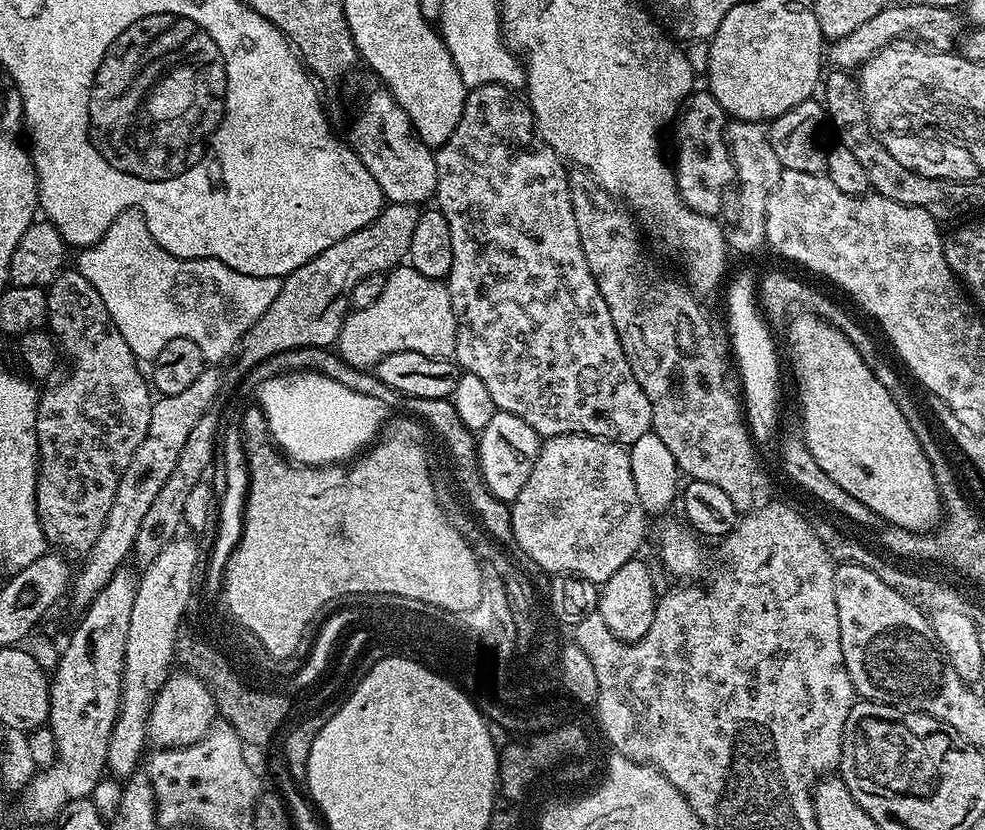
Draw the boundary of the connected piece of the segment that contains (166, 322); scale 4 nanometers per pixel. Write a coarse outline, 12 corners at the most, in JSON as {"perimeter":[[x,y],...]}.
{"perimeter":[[140,208],[79,256],[140,362],[227,361],[278,276],[174,258]]}

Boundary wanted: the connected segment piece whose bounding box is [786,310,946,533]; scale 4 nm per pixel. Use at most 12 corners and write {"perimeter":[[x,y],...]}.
{"perimeter":[[787,326],[802,439],[881,521],[946,504],[918,438],[850,338]]}

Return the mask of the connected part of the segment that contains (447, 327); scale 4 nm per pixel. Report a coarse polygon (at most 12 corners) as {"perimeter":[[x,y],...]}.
{"perimeter":[[387,273],[349,311],[334,345],[352,368],[414,350],[456,354],[447,283]]}

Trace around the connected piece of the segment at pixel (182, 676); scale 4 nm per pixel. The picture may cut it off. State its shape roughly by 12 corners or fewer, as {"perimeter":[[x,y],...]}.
{"perimeter":[[173,671],[152,699],[147,743],[181,748],[208,733],[215,698]]}

